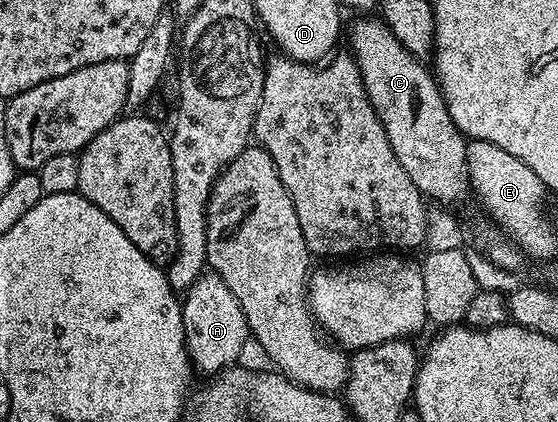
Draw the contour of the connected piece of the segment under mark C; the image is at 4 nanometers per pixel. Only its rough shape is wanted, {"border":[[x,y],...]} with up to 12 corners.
{"border":[[378,16],[349,23],[364,92],[427,199],[470,190],[435,75]]}

